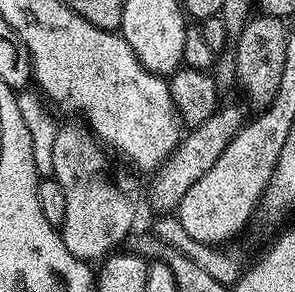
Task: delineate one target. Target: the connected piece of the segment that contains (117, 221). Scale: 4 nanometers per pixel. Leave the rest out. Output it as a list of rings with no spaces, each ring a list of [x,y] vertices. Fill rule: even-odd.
[[[80,122],[68,124],[65,128],[63,125],[54,138],[52,176],[58,186],[62,186],[62,194],[66,194],[66,214],[58,231],[64,239],[66,250],[85,262],[99,261],[119,249],[120,242],[136,220],[136,208],[131,198],[104,177],[103,151],[105,149],[96,137]]]

